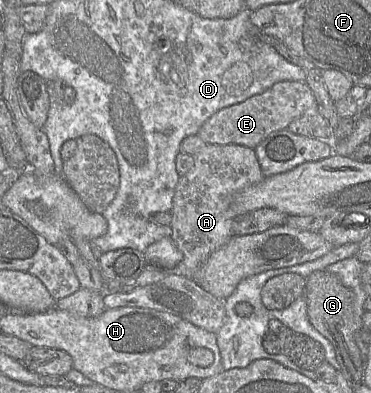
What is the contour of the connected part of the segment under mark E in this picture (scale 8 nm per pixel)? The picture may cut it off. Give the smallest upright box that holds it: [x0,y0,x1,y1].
[197,81,317,149]

